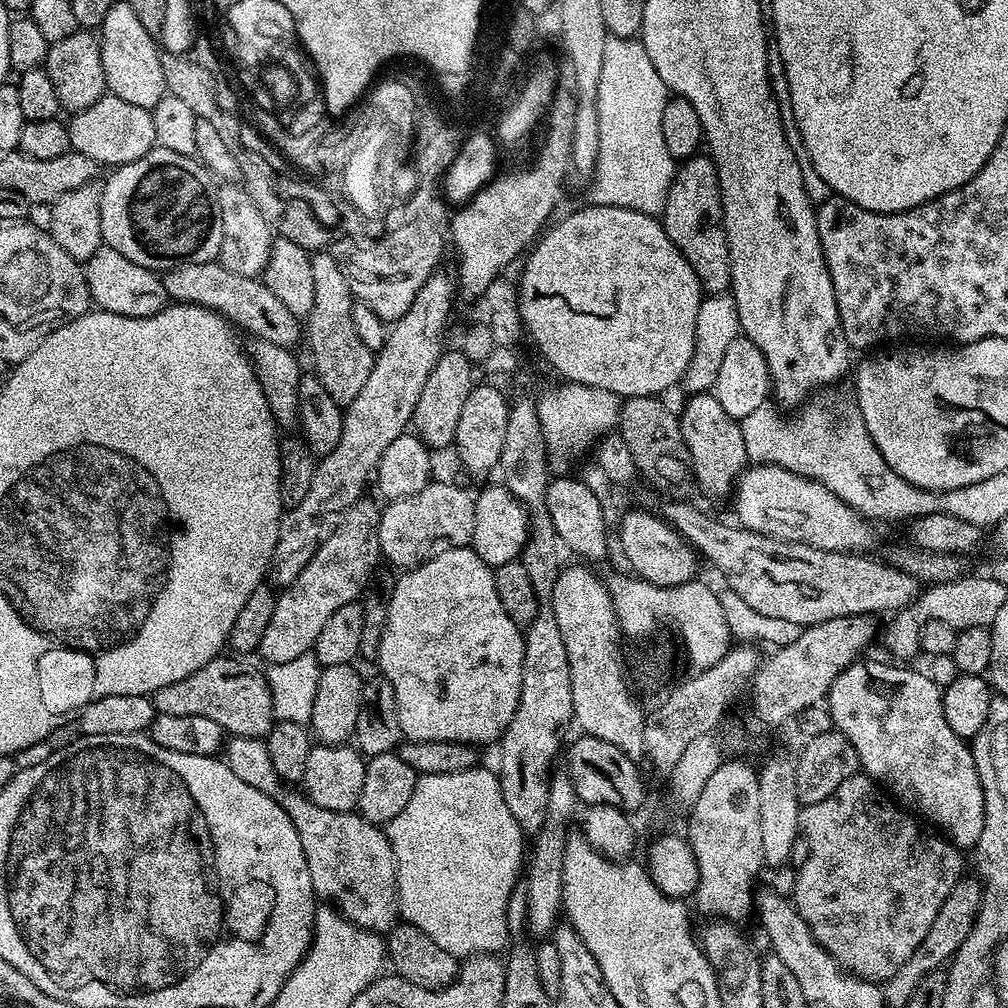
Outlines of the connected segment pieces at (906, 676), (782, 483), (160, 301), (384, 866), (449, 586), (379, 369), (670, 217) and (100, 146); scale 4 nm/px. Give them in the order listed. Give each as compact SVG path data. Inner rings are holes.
M861 658L834 678L828 687L826 705L836 723L833 724L835 731L841 732L850 746L854 746L863 775L871 776L917 817L925 816L930 823L937 824L941 828L937 829L957 848L975 849L984 825L984 791L974 766L971 747L947 725L942 710L942 688L932 677L923 671L920 673L906 668L910 666L898 667L902 668Z
M756 464L741 475L735 489L736 516L741 528L831 552L864 554L875 542L873 525L817 480L794 474L777 464Z
M107 246L101 247L87 261L84 277L93 305L102 312L122 314L126 318L146 318L158 314L170 303L163 279L157 273L151 270L130 270L128 259L118 254L118 250Z
M232 736L226 744L227 771L238 774L242 782L254 786L254 790L262 790L262 794L272 797L286 810L290 822L294 822L294 830L302 838L302 854L306 866L310 870L310 882L317 897L327 902L354 926L365 928L377 934L387 934L397 923L400 914L400 903L396 893L396 859L388 833L379 824L372 824L360 815L359 811L335 812L318 806L303 791L293 791L274 770L270 762L270 750L263 739L255 740L249 736Z
M470 547L451 548L442 554L438 554L433 560L427 560L425 564L419 564L416 568L410 568L399 573L396 585L392 588L392 597L387 597L388 617L386 618L385 632L382 634L379 648L379 671L385 680L394 686L394 694L398 698L398 722L402 726L402 737L405 741L421 740L422 742L458 742L459 744L495 745L503 736L510 718L518 710L518 698L522 690L522 670L524 669L524 632L521 625L515 624L506 614L502 606L502 598L498 598L498 586L496 585L496 573L487 564L478 558L476 551Z
M437 270L424 283L422 290L418 290L418 298L414 298L410 310L389 327L383 348L375 353L366 386L362 386L354 402L343 409L342 438L338 438L338 446L334 446L330 454L319 457L306 498L281 515L278 542L274 542L274 554L268 563L267 574L267 579L277 589L289 588L294 578L306 570L306 562L314 558L320 545L320 527L324 519L327 516L339 517L365 495L364 487L367 484L369 487L386 446L390 446L394 438L405 435L412 424L415 403L441 356L440 339L448 328L456 296L457 281L453 277L451 280L444 270Z
M689 156L677 167L666 198L662 223L670 242L674 242L686 262L690 262L701 289L708 294L728 292L732 286L732 263L724 229L724 211L720 205L720 183L711 156Z
M106 94L86 110L75 113L67 121L70 146L73 152L86 154L98 166L129 164L150 149L157 147L154 118L149 109L122 102L122 98Z

